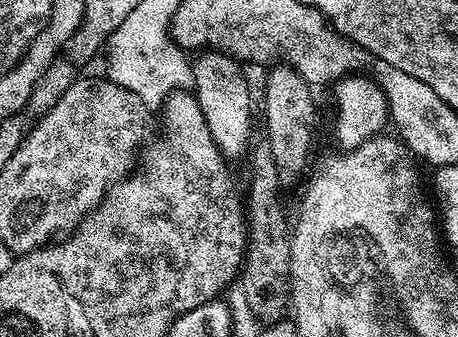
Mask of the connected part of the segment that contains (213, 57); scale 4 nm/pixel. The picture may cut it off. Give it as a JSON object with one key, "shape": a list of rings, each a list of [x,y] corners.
{"shape":[[[217,51],[199,52],[192,64],[195,75],[192,92],[200,111],[204,111],[204,119],[216,147],[227,159],[238,157],[242,152],[245,154],[252,138],[250,139],[250,85],[242,74],[243,66],[230,54]]]}

